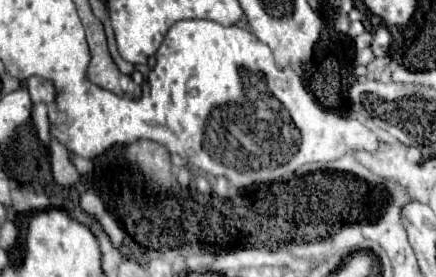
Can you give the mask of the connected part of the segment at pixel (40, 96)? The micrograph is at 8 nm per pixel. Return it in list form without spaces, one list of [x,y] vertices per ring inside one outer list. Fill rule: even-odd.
[[[27,78],[27,90],[33,102],[43,102],[43,104],[53,104],[55,100],[55,88],[49,80],[45,78]]]

